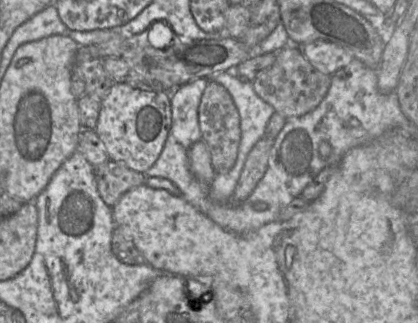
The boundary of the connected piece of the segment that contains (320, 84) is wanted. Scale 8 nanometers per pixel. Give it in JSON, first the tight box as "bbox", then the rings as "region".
{"bbox":[251,45,331,118],"region":[[[287,45],[276,53],[274,63],[251,81],[253,90],[284,118],[301,116],[314,109],[326,95],[331,76],[315,68],[298,50]]]}

